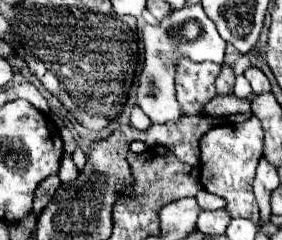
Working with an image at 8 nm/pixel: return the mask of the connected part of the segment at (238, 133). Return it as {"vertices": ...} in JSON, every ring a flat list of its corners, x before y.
{"vertices":[[250,117,244,123,222,123,220,127,212,127,200,139,200,183,206,191,222,197,226,201,226,211,232,219,246,217,254,223,260,221,260,209,252,191,252,181,256,173,256,165,262,157,264,149,264,133,260,121]]}

